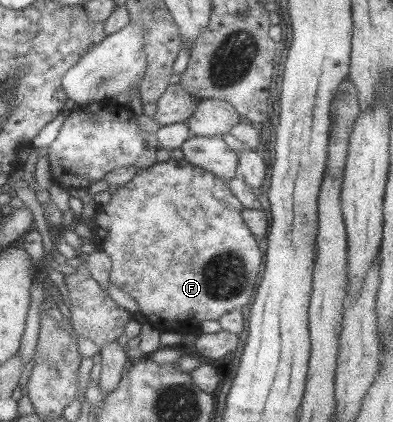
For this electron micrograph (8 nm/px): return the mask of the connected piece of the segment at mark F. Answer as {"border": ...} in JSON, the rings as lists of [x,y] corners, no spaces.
{"border":[[[169,158],[139,170],[127,183],[118,186],[109,202],[97,208],[94,243],[111,259],[110,282],[135,299],[145,321],[160,332],[191,334],[199,330],[202,321],[218,321],[227,312],[242,310],[255,293],[263,253],[243,219],[243,209],[228,180],[195,167],[185,158]]]}

